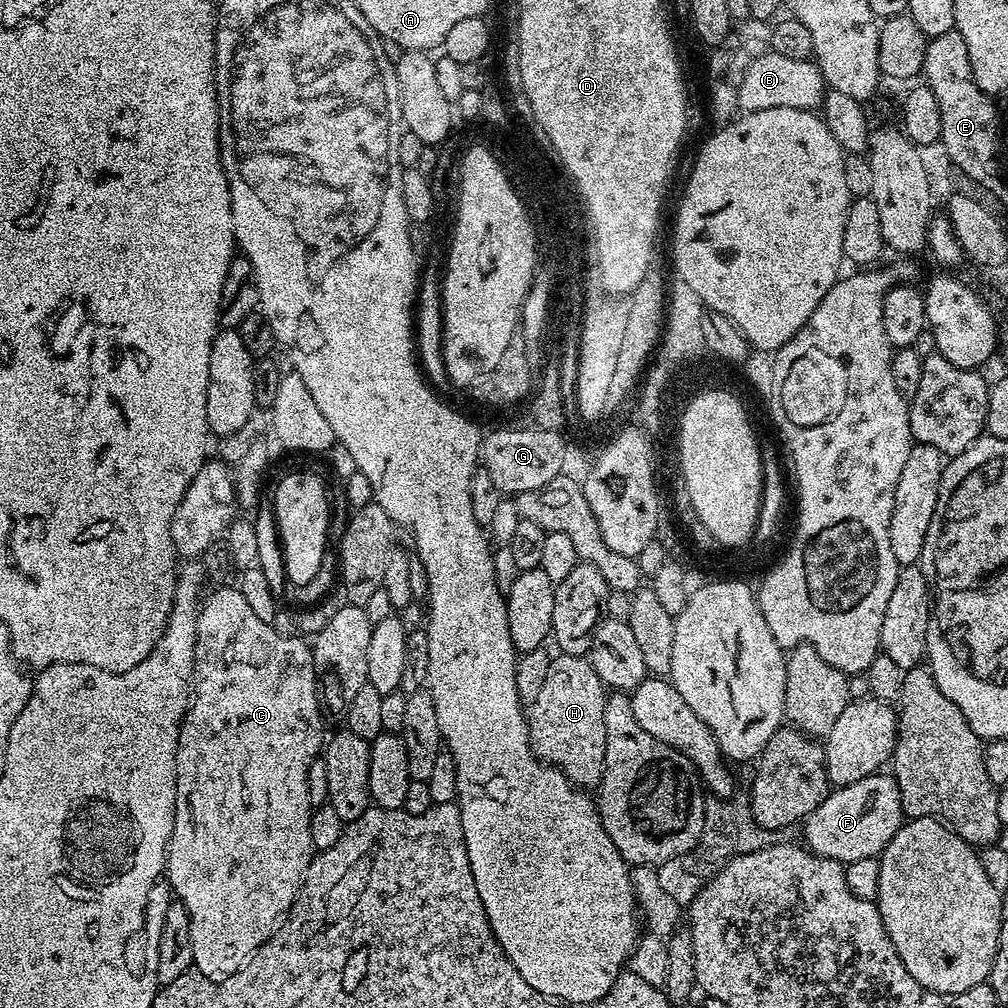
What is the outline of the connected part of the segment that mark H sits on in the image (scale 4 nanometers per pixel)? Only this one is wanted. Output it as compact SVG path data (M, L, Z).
M557 655L547 671L546 682L538 693L536 701L530 704L528 717L528 736L538 756L555 764L574 784L578 786L595 785L604 772L606 758L606 722L604 721L604 702L606 689L598 678L594 666L582 656Z

